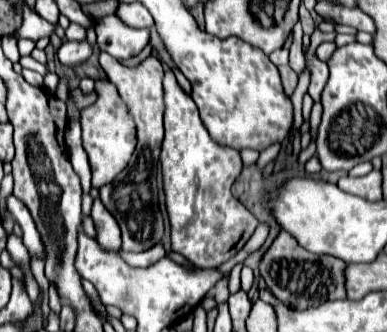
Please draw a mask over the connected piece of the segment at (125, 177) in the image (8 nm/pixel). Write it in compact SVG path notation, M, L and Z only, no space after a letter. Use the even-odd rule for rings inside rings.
M106 51L100 53L100 65L106 71L108 79L116 85L122 101L128 107L130 117L136 123L136 139L138 145L130 157L130 163L126 169L112 181L100 187L100 201L104 207L114 215L122 229L122 249L126 253L138 253L152 249L158 245L164 237L164 217L158 205L158 157L160 157L160 145L164 137L164 93L162 93L162 77L164 69L158 57L150 55L136 67L124 67L114 57L110 57Z

